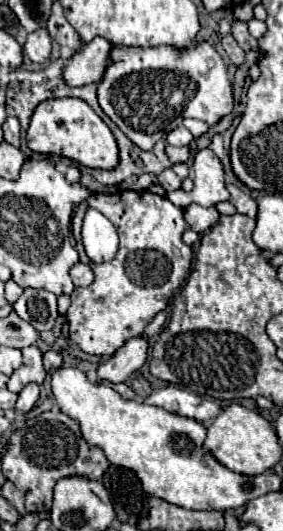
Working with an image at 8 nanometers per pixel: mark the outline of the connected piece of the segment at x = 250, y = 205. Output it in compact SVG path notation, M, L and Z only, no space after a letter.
M228 184L226 188L230 192L230 202L236 206L236 212L240 212L244 216L250 216L250 218L256 218L256 200L250 198L246 192L242 192L234 184Z

